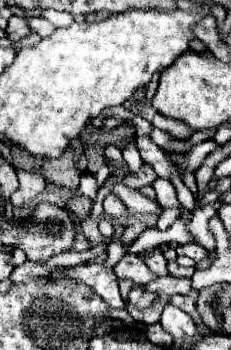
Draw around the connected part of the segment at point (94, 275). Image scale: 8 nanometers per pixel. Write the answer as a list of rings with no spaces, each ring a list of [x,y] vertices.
[[[83,263],[83,265],[77,265],[77,267],[61,269],[61,271],[53,273],[53,279],[79,281],[79,283],[91,287],[93,291],[97,291],[101,298],[111,305],[112,309],[125,307],[119,291],[119,281],[117,281],[115,273],[105,269],[99,263]]]

